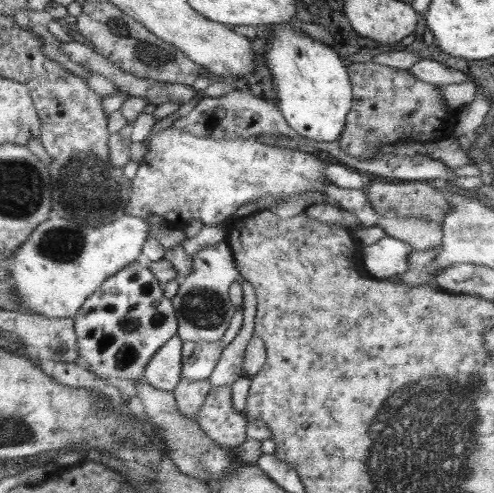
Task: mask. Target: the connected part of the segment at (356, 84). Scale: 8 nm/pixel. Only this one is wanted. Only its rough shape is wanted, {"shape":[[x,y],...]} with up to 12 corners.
{"shape":[[376,62],[347,66],[353,103],[337,141],[385,145],[453,136],[439,85]]}

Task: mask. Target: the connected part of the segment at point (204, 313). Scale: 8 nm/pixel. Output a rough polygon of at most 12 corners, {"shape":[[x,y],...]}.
{"shape":[[226,239],[201,248],[171,298],[183,341],[218,346],[243,278]]}

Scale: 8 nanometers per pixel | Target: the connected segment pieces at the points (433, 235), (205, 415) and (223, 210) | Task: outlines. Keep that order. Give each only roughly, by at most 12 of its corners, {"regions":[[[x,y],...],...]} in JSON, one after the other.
{"regions":[[[417,216],[386,218],[377,224],[414,251],[443,244],[441,226]],[[211,387],[196,419],[217,445],[237,449],[247,419],[231,389]],[[173,126],[125,214],[217,225],[329,178],[317,155]]]}

